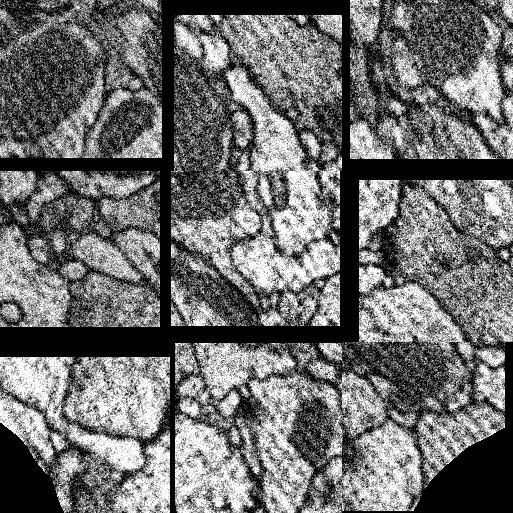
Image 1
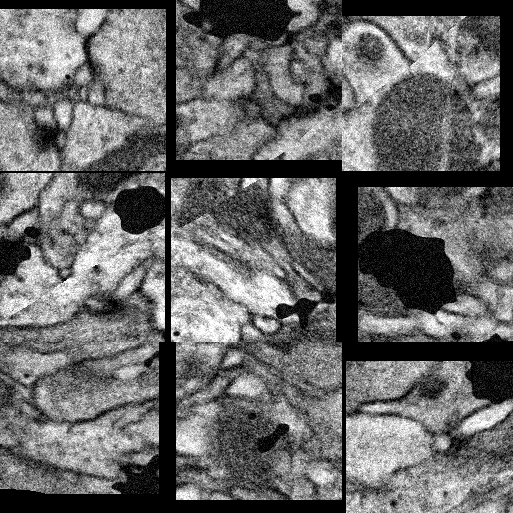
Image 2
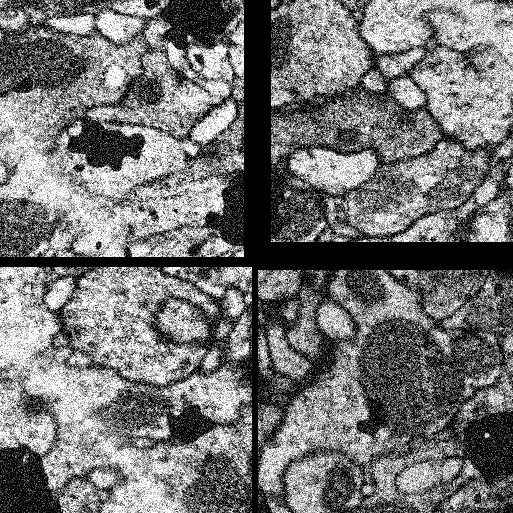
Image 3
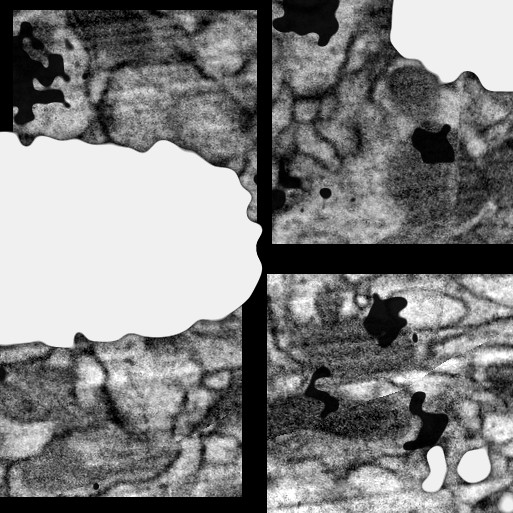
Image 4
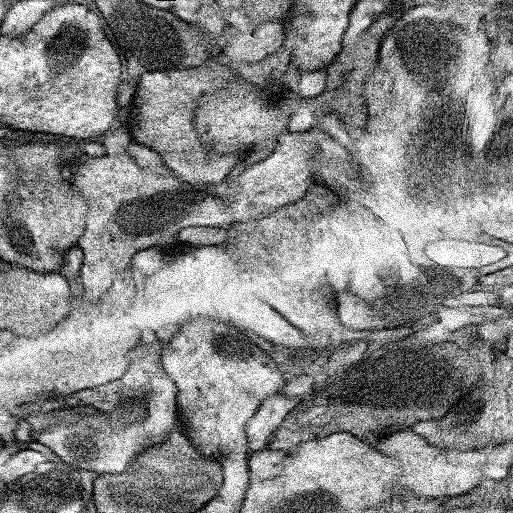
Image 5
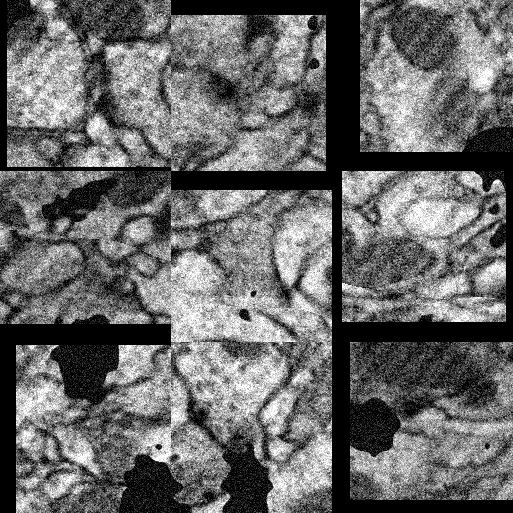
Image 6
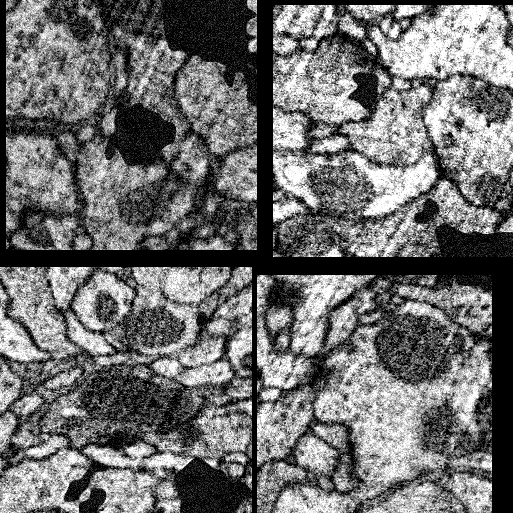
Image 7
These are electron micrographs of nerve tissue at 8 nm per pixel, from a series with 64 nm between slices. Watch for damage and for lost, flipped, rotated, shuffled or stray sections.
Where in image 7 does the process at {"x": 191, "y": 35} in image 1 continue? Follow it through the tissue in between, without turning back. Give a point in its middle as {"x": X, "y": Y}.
{"x": 205, "y": 354}

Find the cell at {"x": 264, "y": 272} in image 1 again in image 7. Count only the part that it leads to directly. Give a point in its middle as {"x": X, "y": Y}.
{"x": 461, "y": 33}

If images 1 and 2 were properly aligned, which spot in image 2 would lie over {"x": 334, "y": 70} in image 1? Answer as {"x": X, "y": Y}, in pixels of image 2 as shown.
{"x": 307, "y": 370}

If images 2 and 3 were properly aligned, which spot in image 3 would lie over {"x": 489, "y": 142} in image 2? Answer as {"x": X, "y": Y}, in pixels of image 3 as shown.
{"x": 468, "y": 374}

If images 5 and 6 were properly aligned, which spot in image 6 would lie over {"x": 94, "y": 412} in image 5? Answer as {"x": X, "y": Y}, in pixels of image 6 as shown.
{"x": 124, "y": 418}

